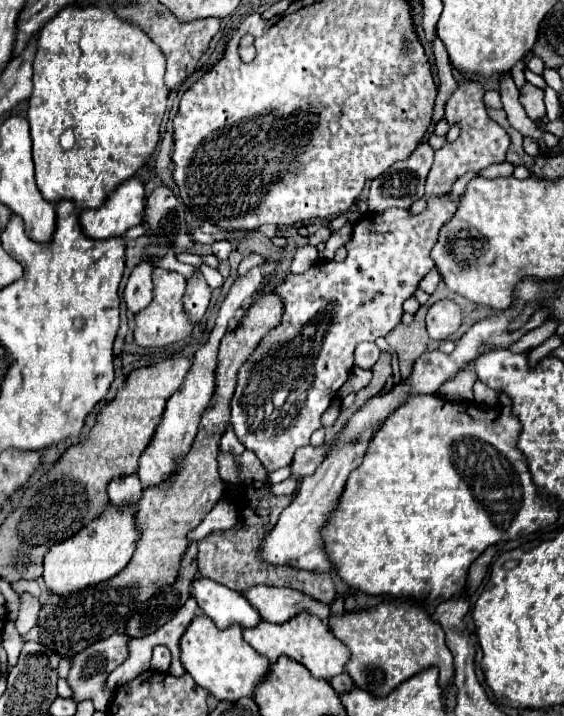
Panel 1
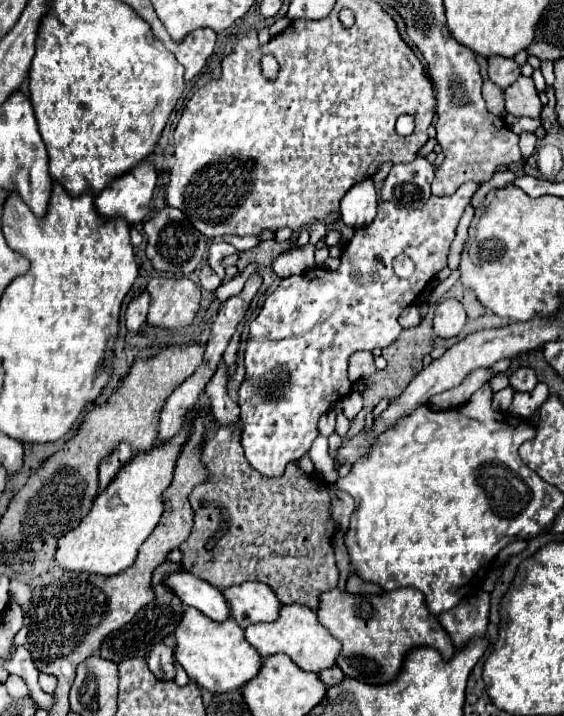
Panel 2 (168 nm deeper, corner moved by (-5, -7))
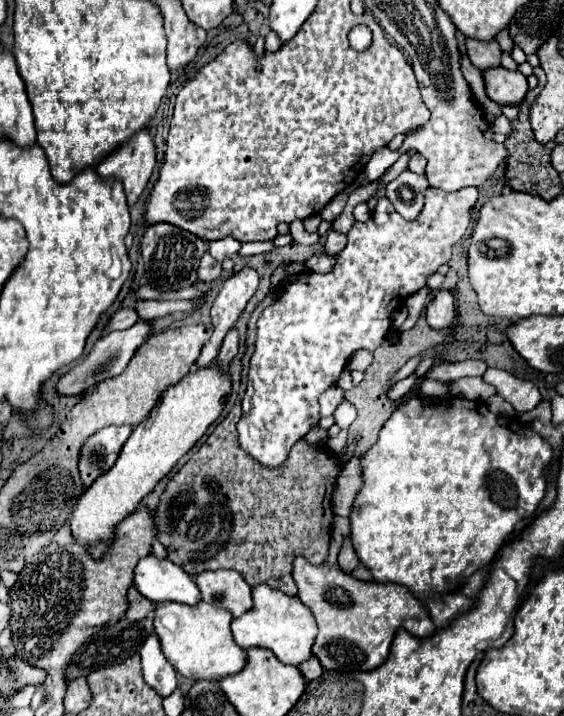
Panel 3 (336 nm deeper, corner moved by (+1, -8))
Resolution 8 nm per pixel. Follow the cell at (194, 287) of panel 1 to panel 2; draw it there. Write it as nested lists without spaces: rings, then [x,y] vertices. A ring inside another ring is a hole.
[[[203,265],[203,267],[201,267],[199,279],[201,279],[201,287],[203,287],[203,289],[217,289],[217,285],[221,283],[219,275],[217,275],[209,265]]]

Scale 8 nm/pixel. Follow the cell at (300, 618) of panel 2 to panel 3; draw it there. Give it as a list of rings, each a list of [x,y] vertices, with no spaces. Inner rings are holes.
[[[265,584],[253,588],[253,608],[241,618],[235,618],[231,622],[231,630],[235,642],[243,650],[267,648],[283,664],[299,666],[301,662],[313,658],[313,638],[317,636],[317,624],[313,620],[313,614],[309,612],[309,608],[305,608],[305,604],[301,604],[299,598],[289,598],[287,594],[273,590]]]

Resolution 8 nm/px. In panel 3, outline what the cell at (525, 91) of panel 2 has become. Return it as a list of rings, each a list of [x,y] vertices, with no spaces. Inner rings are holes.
[[[491,68],[483,72],[487,96],[501,106],[519,106],[529,92],[527,76],[507,68]]]

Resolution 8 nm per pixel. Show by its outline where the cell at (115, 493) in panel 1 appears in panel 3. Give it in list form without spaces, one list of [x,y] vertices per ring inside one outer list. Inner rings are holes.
[[[107,426],[85,442],[79,460],[79,472],[85,486],[91,486],[95,478],[113,466],[113,458],[121,452],[131,430],[131,426]]]

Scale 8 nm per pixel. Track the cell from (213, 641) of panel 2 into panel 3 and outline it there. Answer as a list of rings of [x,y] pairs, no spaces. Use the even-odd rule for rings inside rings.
[[[161,602],[161,604],[157,604],[157,610],[155,610],[155,634],[161,640],[165,658],[173,664],[173,668],[179,674],[183,674],[185,678],[191,678],[191,680],[219,680],[219,678],[241,672],[247,664],[247,652],[241,650],[237,646],[237,642],[233,640],[231,620],[233,620],[233,616],[221,606],[211,606],[211,604],[199,602],[195,608],[189,608],[185,604],[177,604],[177,602]]]

